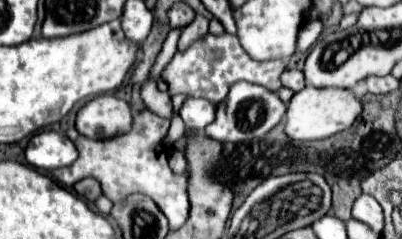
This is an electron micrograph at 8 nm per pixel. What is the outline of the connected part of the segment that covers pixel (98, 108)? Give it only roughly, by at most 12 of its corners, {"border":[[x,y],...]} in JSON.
{"border":[[98,95],[76,115],[90,139],[132,129],[132,107],[116,95]]}

